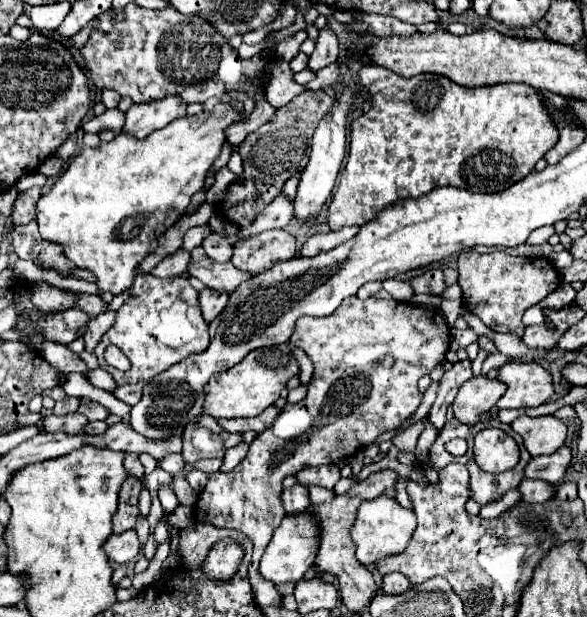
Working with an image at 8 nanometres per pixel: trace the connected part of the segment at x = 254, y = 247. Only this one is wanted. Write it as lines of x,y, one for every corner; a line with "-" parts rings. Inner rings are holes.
266,230
234,242
232,264
238,270
258,274
276,260
288,260
296,254
296,240
284,230

